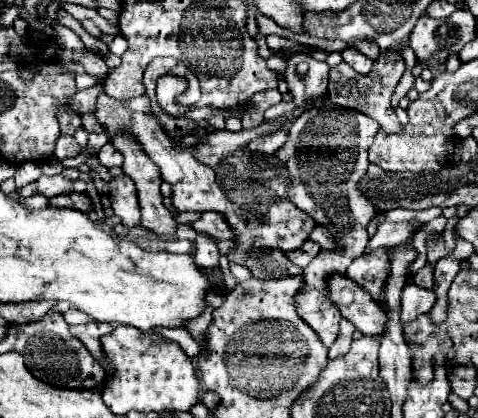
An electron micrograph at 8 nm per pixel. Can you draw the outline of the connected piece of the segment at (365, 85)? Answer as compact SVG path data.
M382 53L382 57L374 61L374 67L368 75L356 73L350 65L338 65L338 67L330 69L330 75L328 75L330 101L338 107L354 109L354 111L360 111L360 113L376 119L380 125L380 131L384 131L384 133L402 133L402 125L400 125L394 109L390 107L390 97L394 93L396 83L400 81L404 69L406 69L404 59L398 53Z

